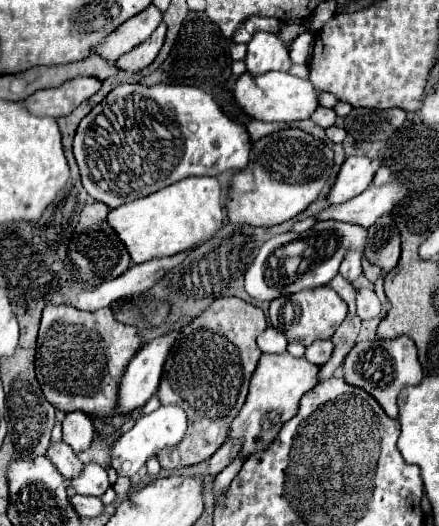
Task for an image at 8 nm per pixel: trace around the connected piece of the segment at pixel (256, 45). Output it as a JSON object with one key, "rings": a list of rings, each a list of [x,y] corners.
{"rings":[[[258,31],[254,39],[248,43],[248,53],[244,59],[250,75],[262,75],[268,71],[288,71],[290,57],[288,49],[282,45],[278,35]]]}

